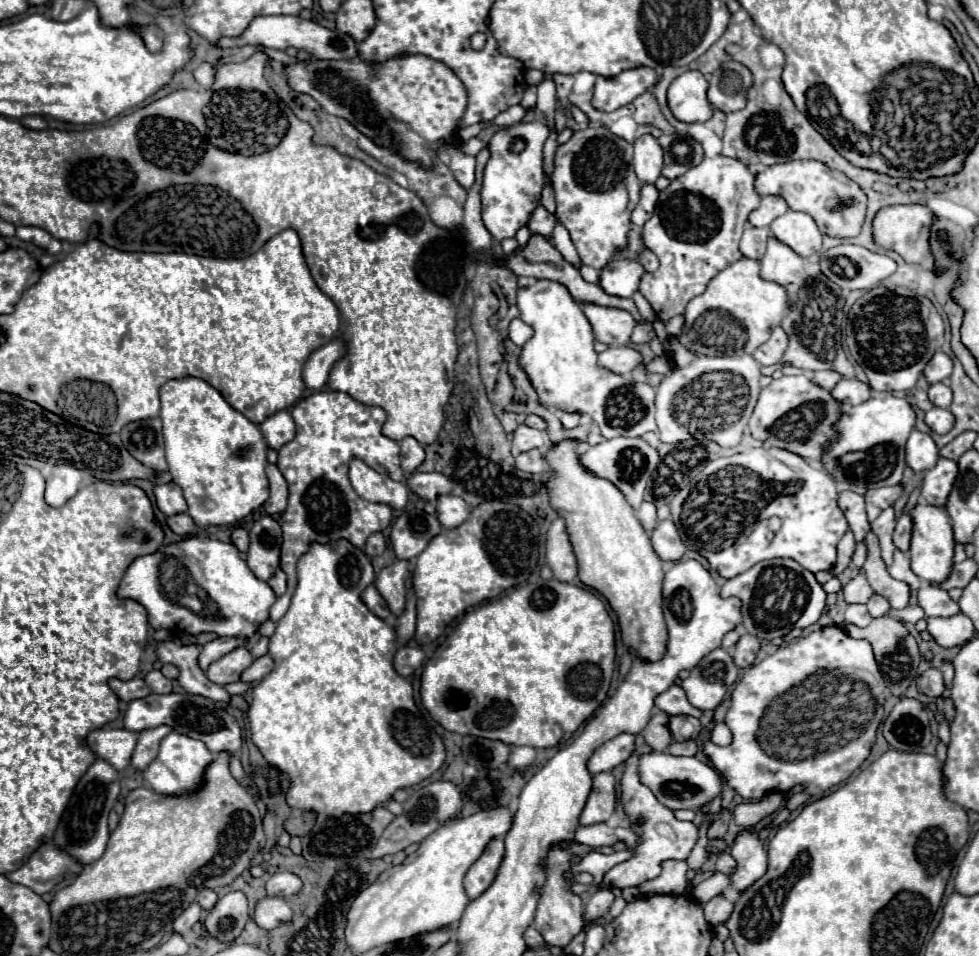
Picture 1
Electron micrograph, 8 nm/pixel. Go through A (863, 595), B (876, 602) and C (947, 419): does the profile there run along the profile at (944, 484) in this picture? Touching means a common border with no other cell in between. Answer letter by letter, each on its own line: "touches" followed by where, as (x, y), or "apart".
A: apart
B: apart
C: apart

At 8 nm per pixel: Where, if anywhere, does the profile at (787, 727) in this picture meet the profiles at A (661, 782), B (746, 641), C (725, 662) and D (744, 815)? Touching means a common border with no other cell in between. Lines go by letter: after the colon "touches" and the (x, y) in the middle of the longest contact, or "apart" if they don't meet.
A: touches (714, 769)
B: touches (751, 665)
C: touches (733, 683)
D: touches (765, 795)

